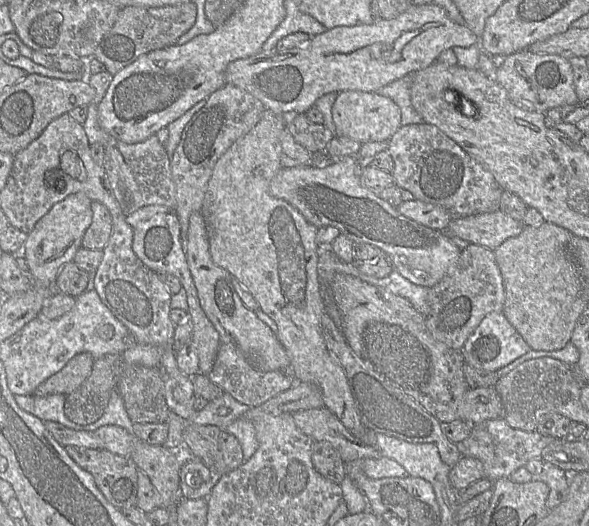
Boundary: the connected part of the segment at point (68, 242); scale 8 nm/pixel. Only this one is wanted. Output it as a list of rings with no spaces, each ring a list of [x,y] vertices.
[[[83,192],[70,194],[54,204],[27,234],[21,254],[27,262],[29,276],[36,284],[53,286],[60,269],[73,261],[82,247],[84,233],[92,222],[91,203],[92,200]]]

